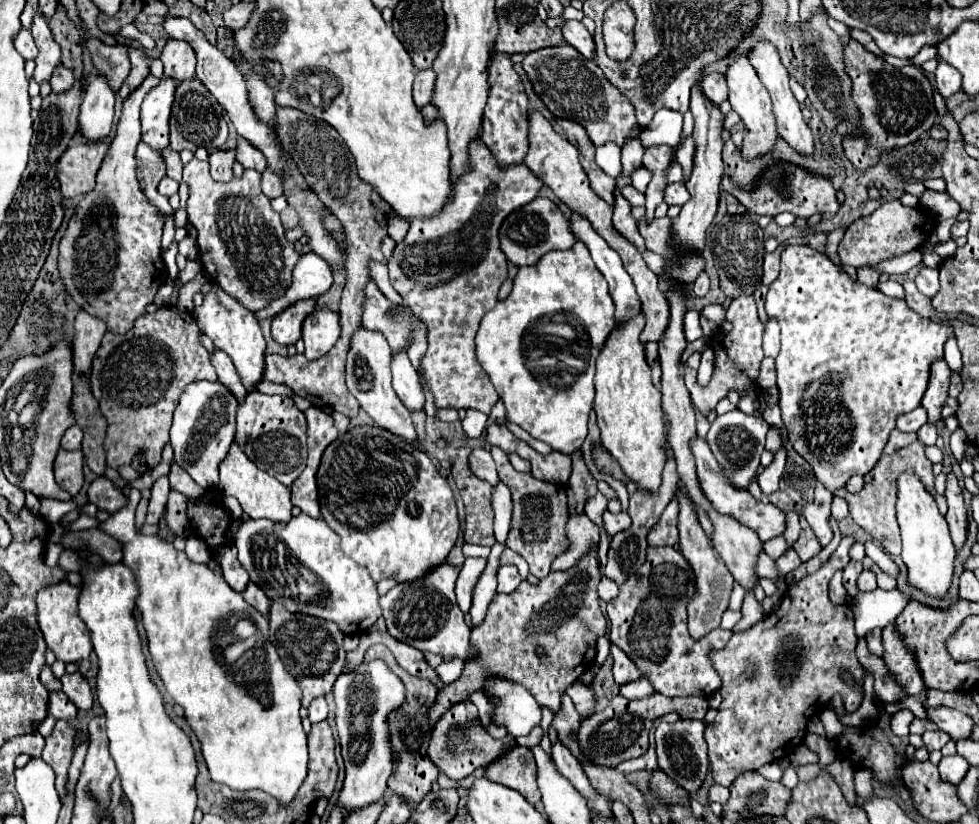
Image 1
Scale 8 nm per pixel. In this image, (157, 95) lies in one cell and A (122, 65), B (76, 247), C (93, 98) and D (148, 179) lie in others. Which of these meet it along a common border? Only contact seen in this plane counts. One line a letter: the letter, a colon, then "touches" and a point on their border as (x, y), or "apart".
A: apart
B: touches (140, 109)
C: apart
D: touches (150, 145)

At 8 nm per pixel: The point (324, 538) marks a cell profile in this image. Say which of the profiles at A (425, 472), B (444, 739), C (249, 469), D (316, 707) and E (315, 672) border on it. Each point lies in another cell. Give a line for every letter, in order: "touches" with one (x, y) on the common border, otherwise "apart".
A: touches (344, 552)
B: apart
C: touches (270, 520)
D: apart
E: touches (309, 615)

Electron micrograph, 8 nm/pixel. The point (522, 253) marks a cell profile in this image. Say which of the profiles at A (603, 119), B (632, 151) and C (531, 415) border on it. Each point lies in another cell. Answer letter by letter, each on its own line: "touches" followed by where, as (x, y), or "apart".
A: apart
B: apart
C: touches (548, 252)

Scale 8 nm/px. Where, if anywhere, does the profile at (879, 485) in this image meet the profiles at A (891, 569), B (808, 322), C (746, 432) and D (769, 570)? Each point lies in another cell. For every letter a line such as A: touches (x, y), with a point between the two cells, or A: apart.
A: touches (887, 552)
B: touches (874, 465)
C: apart
D: apart

